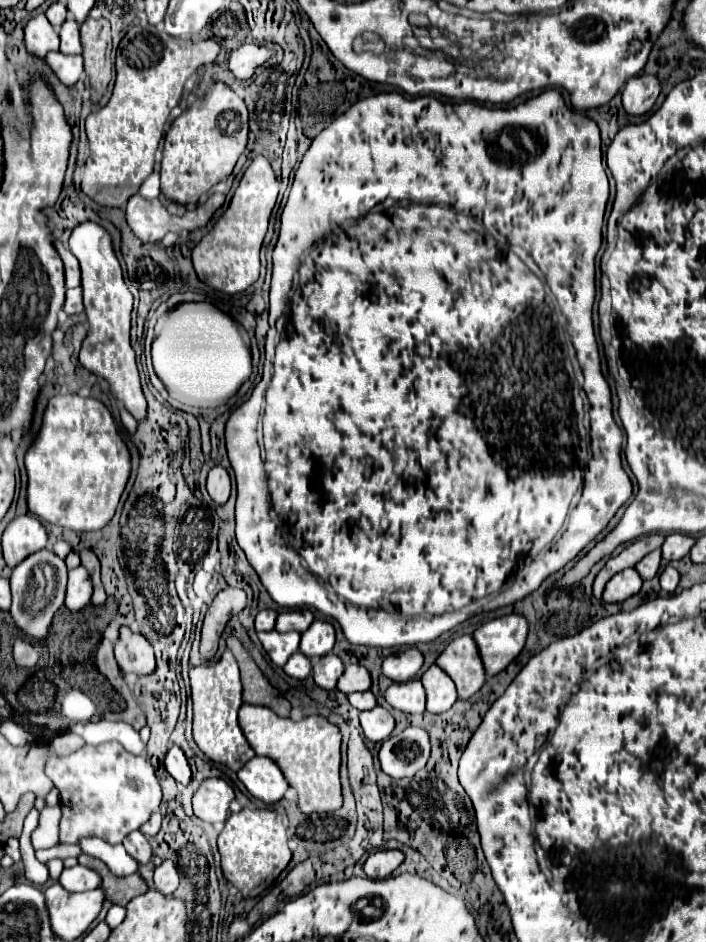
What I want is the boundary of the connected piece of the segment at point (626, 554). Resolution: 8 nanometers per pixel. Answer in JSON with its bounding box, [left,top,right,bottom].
[594,534,664,598]

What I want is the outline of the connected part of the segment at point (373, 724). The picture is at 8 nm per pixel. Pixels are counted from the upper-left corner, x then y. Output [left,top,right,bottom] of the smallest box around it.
[360,706,394,742]

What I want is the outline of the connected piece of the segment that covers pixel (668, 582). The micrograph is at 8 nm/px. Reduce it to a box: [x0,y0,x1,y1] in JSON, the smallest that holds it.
[660,564,680,594]

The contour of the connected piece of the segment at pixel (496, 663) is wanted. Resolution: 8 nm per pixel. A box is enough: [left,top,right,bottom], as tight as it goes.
[472,614,528,676]

